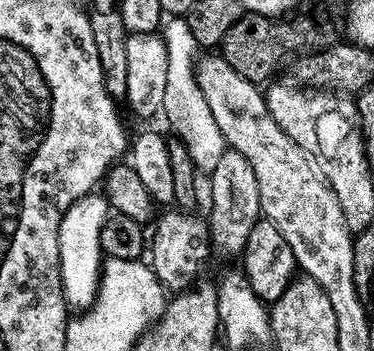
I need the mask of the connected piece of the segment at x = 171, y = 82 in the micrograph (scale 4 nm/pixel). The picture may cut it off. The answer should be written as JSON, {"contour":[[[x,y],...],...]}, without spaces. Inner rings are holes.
{"contour":[[[167,17],[160,28],[162,41],[165,43],[165,50],[168,54],[168,79],[164,90],[164,102],[162,103],[163,115],[176,122],[178,126],[179,139],[185,142],[186,148],[193,159],[195,169],[202,174],[208,174],[216,168],[220,155],[226,151],[226,143],[220,132],[220,126],[204,101],[203,94],[194,76],[194,52],[198,47],[192,37],[192,30],[189,29],[185,17]]]}

